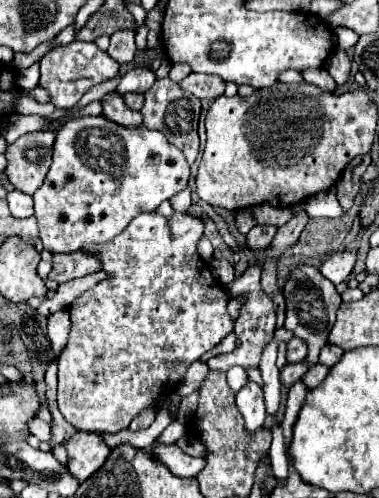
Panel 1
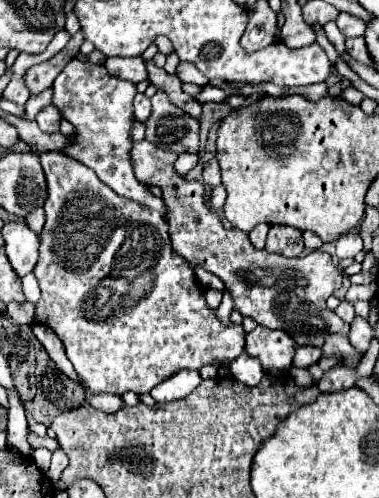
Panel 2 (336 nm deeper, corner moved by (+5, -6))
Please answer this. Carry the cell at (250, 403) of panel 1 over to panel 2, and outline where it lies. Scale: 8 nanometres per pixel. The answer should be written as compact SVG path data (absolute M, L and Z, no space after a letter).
M247 353L239 355L239 359L235 359L235 363L231 363L229 371L233 373L233 377L247 385L247 387L255 387L255 383L259 383L263 379L263 369L261 369L261 363L255 359L255 357L249 357Z

